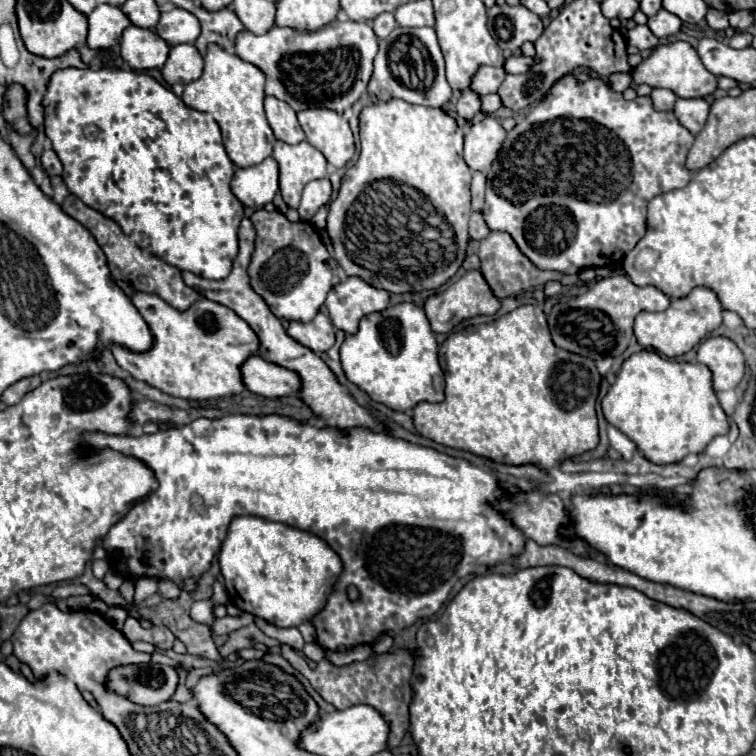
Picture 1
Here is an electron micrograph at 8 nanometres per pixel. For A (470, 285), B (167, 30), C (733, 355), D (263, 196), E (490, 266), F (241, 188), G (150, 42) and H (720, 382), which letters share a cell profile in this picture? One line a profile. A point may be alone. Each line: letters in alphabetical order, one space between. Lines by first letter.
A
B
C H
D F
E
G

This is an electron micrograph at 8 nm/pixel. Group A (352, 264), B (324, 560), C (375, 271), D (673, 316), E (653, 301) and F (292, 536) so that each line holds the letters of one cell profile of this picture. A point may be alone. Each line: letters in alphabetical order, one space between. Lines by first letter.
A C
B F
D
E

